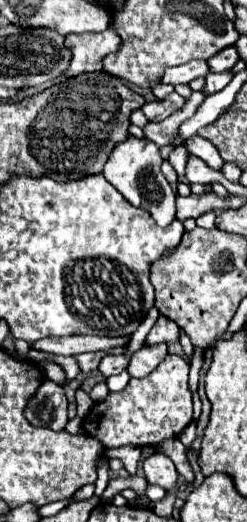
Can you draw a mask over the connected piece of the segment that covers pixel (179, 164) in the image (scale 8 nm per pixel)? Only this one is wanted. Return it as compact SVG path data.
M177 146L171 154L169 154L169 162L171 166L177 170L179 178L185 182L185 164L187 164L187 158L189 158L189 150L185 146Z

